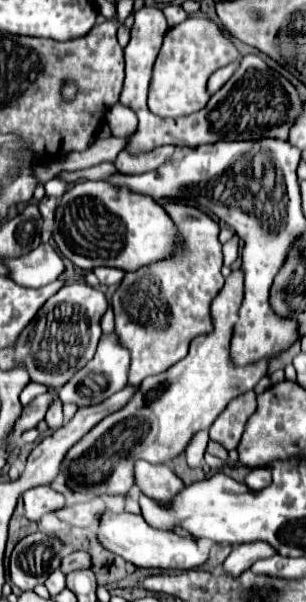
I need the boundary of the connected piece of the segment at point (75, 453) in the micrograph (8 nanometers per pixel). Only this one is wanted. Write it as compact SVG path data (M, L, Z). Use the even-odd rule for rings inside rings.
M233 270L211 304L215 330L193 338L189 354L181 362L163 374L145 378L125 408L103 418L103 422L99 422L67 452L61 470L73 492L89 492L93 496L127 494L133 486L135 454L147 462L171 462L185 450L195 432L211 428L215 418L233 398L255 388L255 384L267 374L269 360L263 358L261 362L245 366L233 366L229 362L229 344L241 300L243 270Z

